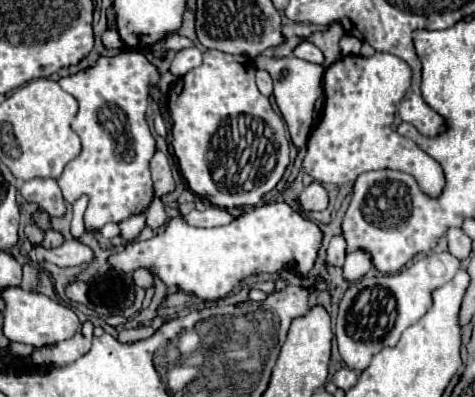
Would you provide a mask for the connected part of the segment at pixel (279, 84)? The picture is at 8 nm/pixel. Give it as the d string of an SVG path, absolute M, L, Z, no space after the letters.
M260 55L256 59L256 67L266 69L272 79L274 79L274 99L276 105L288 125L292 143L296 147L304 145L310 133L310 125L312 125L312 113L314 113L314 103L318 99L318 95L322 93L322 67L316 63L308 63L296 57L284 57L284 59L270 59Z

